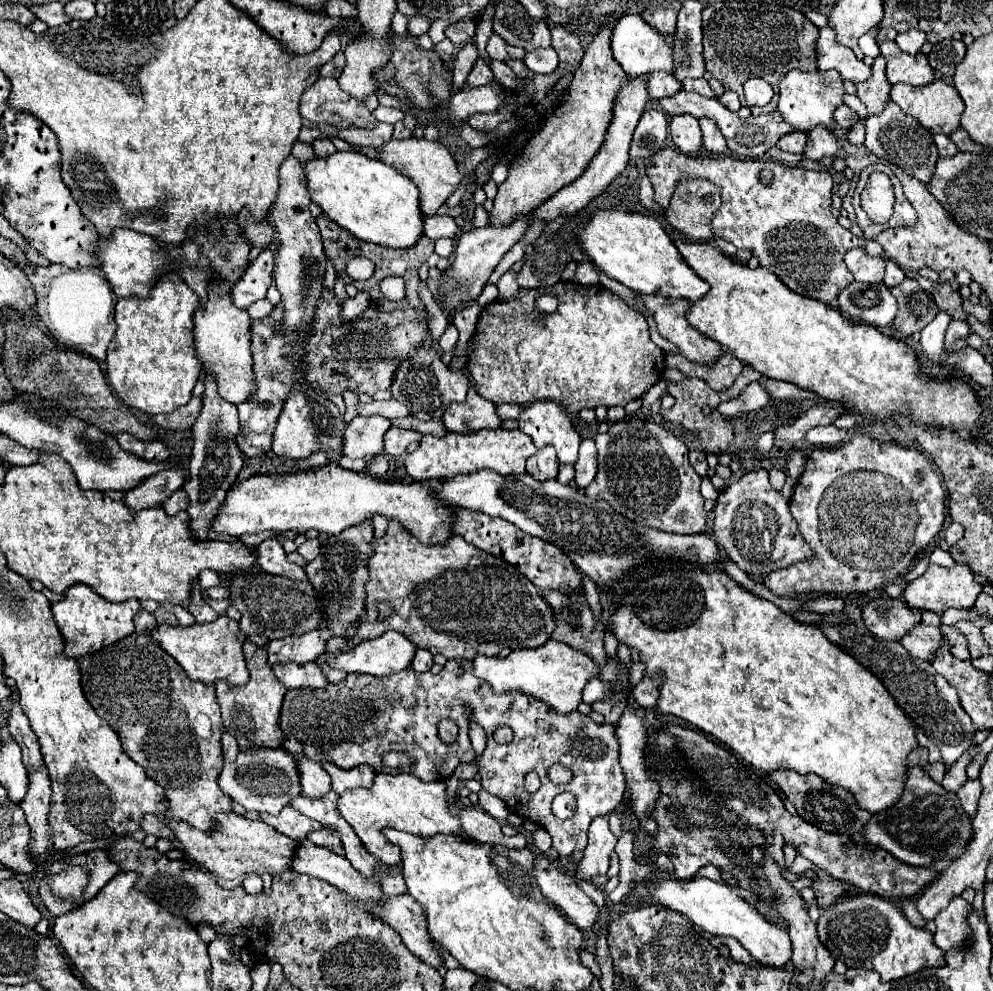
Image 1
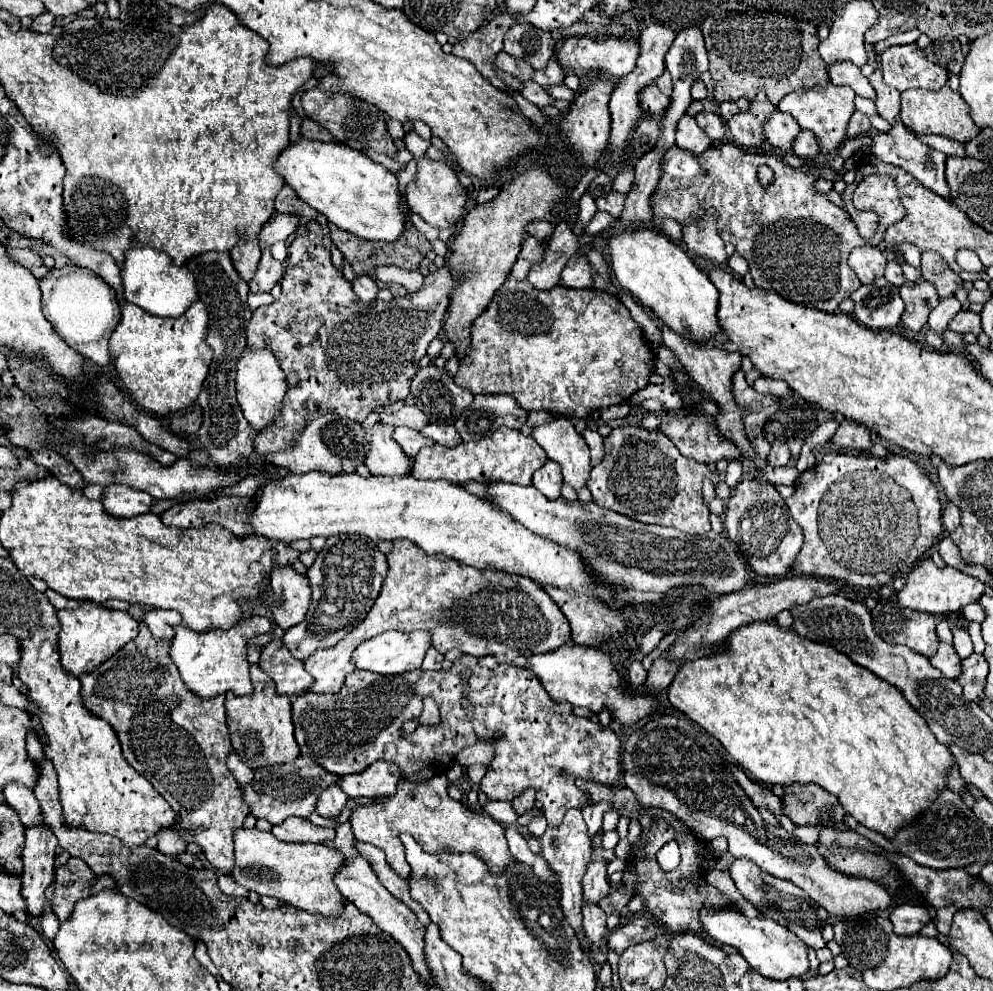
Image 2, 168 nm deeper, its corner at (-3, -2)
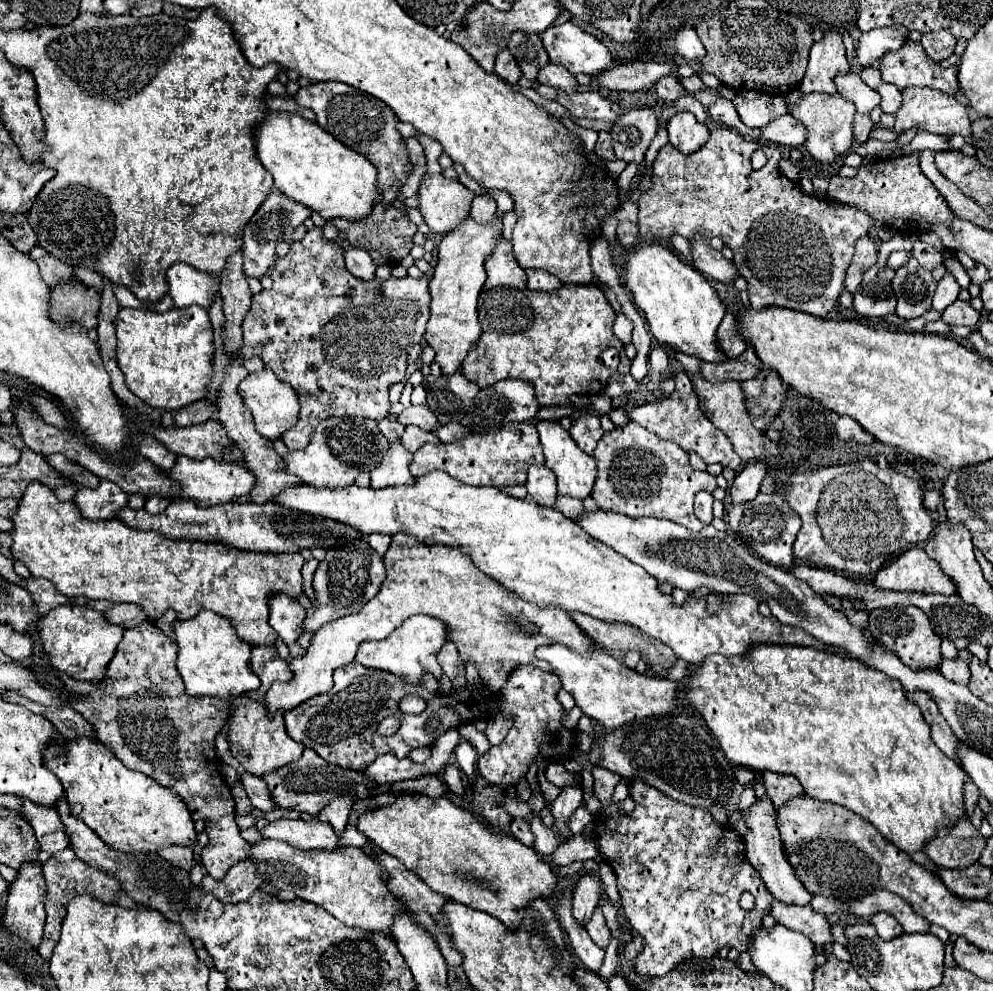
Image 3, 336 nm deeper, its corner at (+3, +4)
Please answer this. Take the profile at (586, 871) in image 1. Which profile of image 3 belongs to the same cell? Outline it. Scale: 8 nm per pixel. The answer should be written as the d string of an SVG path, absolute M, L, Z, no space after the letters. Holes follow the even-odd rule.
M585 874L581 876L577 890L573 894L573 918L579 926L585 926L587 920L591 920L593 910L599 904L599 896L601 896L601 888L599 888L599 878Z

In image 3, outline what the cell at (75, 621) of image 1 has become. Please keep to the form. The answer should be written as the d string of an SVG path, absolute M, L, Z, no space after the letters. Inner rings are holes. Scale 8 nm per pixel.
M59 606L37 622L37 632L43 642L43 652L49 656L51 668L67 674L73 680L103 680L117 644L123 638L123 628L107 624L101 612L85 606Z

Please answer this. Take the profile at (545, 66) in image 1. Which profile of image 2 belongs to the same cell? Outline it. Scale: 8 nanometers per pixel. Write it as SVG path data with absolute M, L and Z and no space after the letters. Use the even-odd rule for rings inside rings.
M555 58L549 60L547 68L543 68L543 70L535 70L535 74L533 74L533 82L537 82L539 86L561 84L563 78L565 78L565 74L563 74L563 70L561 70L561 66L557 64Z

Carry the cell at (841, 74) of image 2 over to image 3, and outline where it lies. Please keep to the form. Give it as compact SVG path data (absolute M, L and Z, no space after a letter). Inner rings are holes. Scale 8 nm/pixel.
M847 72L847 74L843 74L843 76L837 76L837 78L835 78L835 84L837 84L837 92L839 92L845 100L853 102L859 114L869 114L869 112L871 112L875 106L879 106L879 102L881 102L881 96L879 96L875 90L871 90L871 88L869 88L857 74L853 74L853 72Z

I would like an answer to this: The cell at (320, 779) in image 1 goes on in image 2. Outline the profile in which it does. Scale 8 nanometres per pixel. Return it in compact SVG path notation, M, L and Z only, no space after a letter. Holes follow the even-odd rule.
M331 784L331 786L327 786L327 788L319 794L315 812L317 812L319 816L325 816L325 818L337 818L337 816L341 814L341 810L343 810L343 806L345 806L347 800L349 800L349 798L345 798L345 792L343 792L337 784Z

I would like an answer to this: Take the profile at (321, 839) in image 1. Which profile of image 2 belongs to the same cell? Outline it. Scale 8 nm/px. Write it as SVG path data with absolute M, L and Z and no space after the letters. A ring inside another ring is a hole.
M343 822L335 828L335 838L327 840L325 846L331 846L331 848L339 850L345 856L345 860L353 860L353 858L359 856L357 850L353 850L353 842L355 840L353 840L353 832L351 832L351 824Z

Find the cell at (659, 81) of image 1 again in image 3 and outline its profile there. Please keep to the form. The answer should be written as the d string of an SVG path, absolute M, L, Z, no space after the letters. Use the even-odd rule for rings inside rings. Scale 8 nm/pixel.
M665 76L665 78L657 80L655 92L657 92L657 96L659 96L661 100L673 102L673 100L677 100L677 98L683 94L683 86L677 82L675 76Z

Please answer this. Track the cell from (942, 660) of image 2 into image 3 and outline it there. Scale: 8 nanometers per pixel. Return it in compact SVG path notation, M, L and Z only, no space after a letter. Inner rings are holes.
M961 658L943 660L939 672L941 672L949 682L959 682L959 684L969 684L969 678L971 678L969 666L967 666Z

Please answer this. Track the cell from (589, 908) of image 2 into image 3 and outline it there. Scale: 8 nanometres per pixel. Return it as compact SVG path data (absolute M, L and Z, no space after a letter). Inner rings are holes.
M601 908L595 910L595 914L593 914L593 918L591 918L591 922L587 924L585 930L589 932L591 940L593 940L597 946L601 946L601 948L607 948L607 946L609 946L611 930L609 930L607 924L605 924L605 918L603 918L603 914L601 914Z

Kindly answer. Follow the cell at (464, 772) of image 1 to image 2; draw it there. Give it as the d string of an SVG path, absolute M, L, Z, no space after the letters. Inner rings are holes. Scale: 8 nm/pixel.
M473 746L469 750L463 750L461 756L457 756L457 762L463 768L469 766L489 766L489 762L493 760L493 750L489 750L489 746Z

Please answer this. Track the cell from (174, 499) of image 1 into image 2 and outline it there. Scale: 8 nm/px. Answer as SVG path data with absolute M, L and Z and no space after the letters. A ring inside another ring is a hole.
M223 496L217 500L193 500L173 506L161 514L165 526L177 528L201 528L209 522L215 522L235 534L237 538L245 536L245 514L249 514L253 498L235 498Z

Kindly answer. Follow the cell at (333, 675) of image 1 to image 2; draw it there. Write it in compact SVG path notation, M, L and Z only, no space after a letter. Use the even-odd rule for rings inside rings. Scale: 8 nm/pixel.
M395 540L393 550L387 554L387 576L383 580L381 592L369 610L367 618L353 628L351 634L347 634L337 646L327 650L317 650L305 660L307 672L315 678L315 684L309 688L311 692L331 692L337 694L341 690L345 676L355 668L351 664L351 654L357 648L357 644L387 632L387 630L399 630L399 632L415 632L425 630L433 636L433 648L441 654L449 652L451 648L457 648L471 656L495 656L499 662L511 664L511 666L525 666L525 656L529 654L543 654L549 650L555 650L563 644L571 642L571 628L559 606L549 598L549 594L537 586L533 580L509 574L503 570L481 570L467 564L461 564L453 558L447 558L443 554L429 556L419 546L415 546L409 540Z

